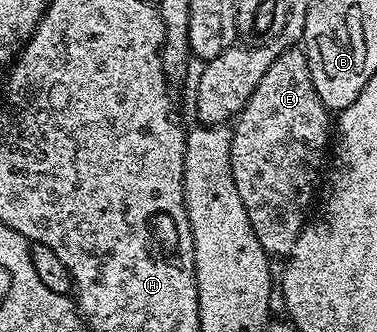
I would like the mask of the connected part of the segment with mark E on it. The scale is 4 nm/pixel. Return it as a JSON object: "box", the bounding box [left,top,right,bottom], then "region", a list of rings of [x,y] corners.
{"box":[230,47,332,259],"region":[[[298,47],[284,51],[280,59],[276,59],[276,63],[268,67],[264,79],[260,79],[256,91],[252,91],[248,103],[233,122],[230,144],[230,162],[232,179],[236,183],[236,195],[240,195],[244,211],[248,211],[248,223],[252,223],[256,239],[260,239],[260,247],[264,247],[264,251],[271,258],[282,259],[289,255],[298,238],[298,232],[307,224],[306,212],[310,209],[310,200],[314,197],[314,188],[318,185],[322,164],[325,161],[327,164],[328,146],[331,141],[332,117],[320,95],[316,95],[305,52]]]}

